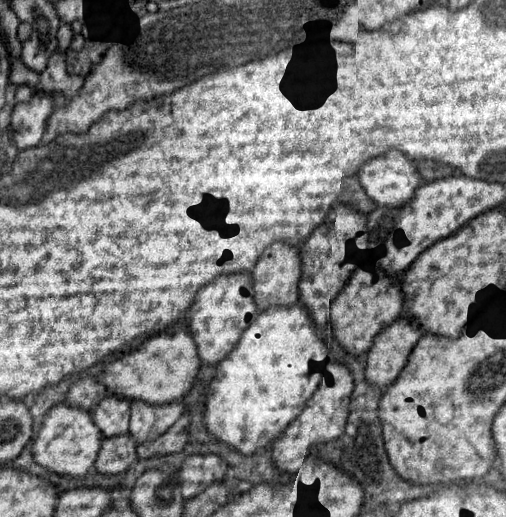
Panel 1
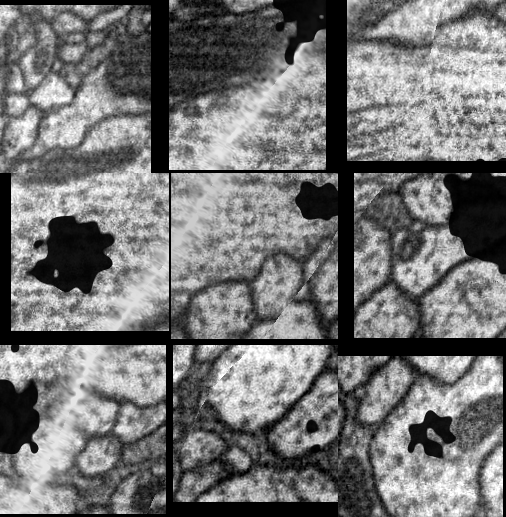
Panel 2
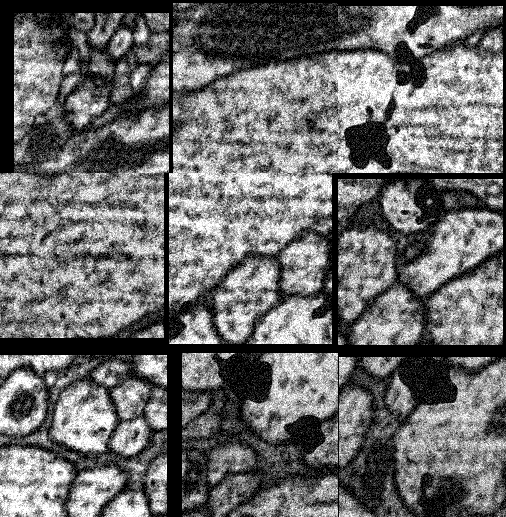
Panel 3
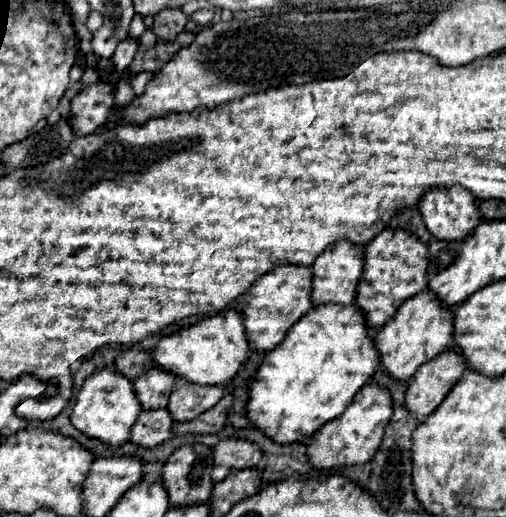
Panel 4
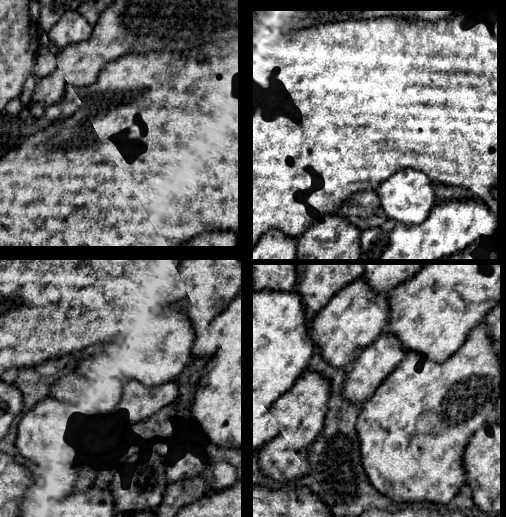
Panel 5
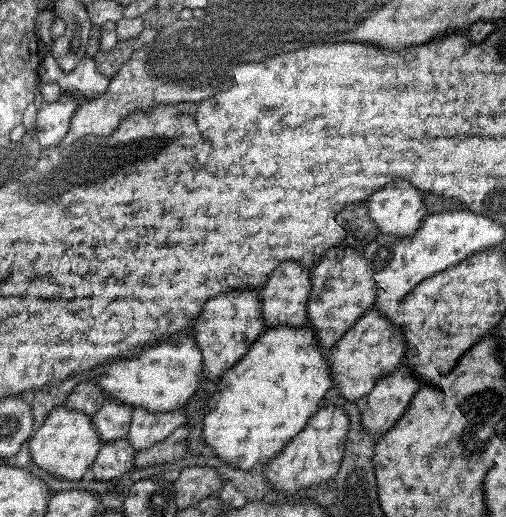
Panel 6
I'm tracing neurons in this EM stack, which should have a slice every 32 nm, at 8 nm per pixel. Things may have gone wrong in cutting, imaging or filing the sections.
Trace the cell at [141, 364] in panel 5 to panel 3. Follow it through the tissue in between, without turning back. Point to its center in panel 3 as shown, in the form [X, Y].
[201, 360]

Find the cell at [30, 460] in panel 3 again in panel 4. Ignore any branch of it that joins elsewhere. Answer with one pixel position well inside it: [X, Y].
[35, 469]

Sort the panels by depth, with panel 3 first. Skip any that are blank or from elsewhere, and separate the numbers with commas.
3, 4, 1, 6, 2, 5

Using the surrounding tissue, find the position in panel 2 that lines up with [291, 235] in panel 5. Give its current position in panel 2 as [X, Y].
[294, 262]

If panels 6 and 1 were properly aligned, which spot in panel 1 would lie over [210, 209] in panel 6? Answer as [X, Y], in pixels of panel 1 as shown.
[190, 200]

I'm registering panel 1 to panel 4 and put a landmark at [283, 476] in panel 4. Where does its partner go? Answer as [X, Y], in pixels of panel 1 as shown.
[254, 482]

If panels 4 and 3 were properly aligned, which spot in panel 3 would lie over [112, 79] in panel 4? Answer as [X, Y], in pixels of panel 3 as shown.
[106, 75]

